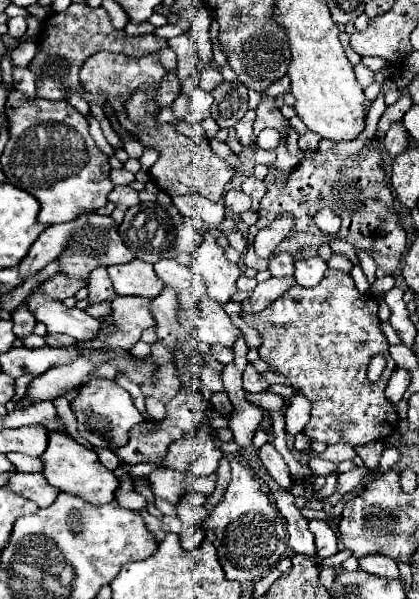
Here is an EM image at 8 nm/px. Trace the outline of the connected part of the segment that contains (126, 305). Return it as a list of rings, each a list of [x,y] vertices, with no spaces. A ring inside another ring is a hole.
[[[117,296],[113,302],[113,314],[103,318],[99,338],[77,344],[79,348],[123,348],[129,350],[145,328],[155,326],[151,314],[151,298],[139,296]]]

